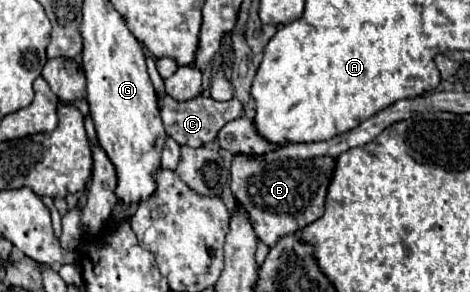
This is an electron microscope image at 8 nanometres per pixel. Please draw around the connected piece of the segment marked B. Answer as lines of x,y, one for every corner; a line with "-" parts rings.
238,153
234,155
230,167
230,187
236,201
250,213
250,223
258,239
272,247
278,237
296,233
322,217
334,167
334,157
264,161
260,157

